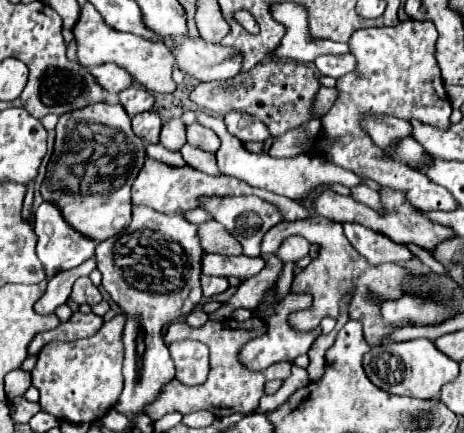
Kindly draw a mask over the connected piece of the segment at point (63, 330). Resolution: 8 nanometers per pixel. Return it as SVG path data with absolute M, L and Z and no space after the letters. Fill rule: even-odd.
M76 311L66 323L60 323L56 329L46 331L46 333L38 333L38 337L34 337L34 343L30 345L30 355L36 355L44 343L50 341L72 341L72 339L82 339L82 337L90 337L94 335L100 327L102 327L102 317L94 315L94 313L80 313Z

